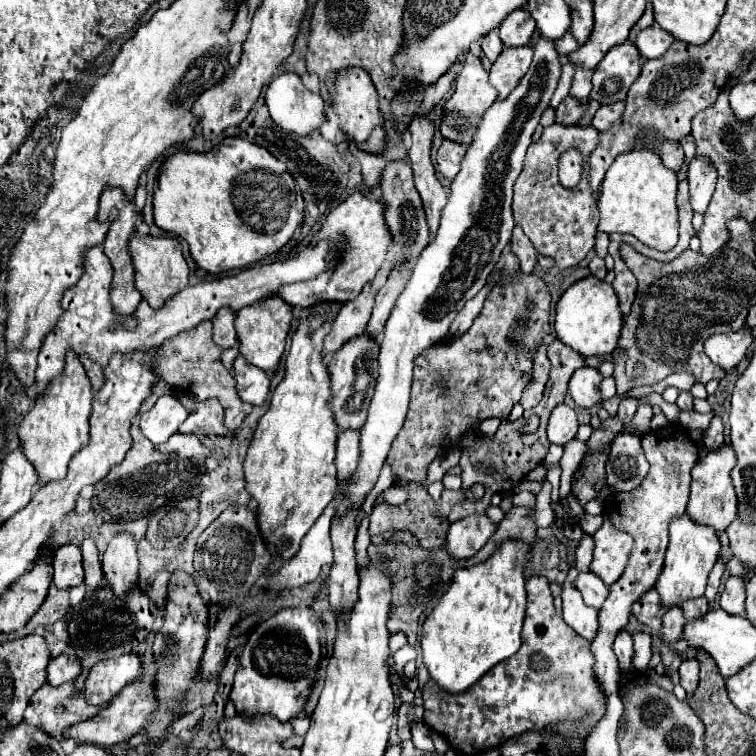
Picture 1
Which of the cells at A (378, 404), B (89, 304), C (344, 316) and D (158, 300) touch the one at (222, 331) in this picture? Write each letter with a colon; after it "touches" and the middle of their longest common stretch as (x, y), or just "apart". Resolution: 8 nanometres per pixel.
A: apart
B: touches (223, 307)
C: apart
D: apart

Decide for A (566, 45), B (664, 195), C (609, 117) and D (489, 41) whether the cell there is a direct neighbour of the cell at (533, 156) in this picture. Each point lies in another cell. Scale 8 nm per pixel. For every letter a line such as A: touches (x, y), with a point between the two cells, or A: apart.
A: apart
B: touches (598, 212)
C: touches (595, 127)
D: apart

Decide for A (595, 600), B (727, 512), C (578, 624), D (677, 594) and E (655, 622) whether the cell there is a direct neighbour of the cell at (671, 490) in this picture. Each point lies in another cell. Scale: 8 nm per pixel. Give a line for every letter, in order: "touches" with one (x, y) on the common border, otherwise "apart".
A: touches (605, 599)
B: touches (690, 484)
C: touches (598, 625)
D: touches (667, 546)
E: touches (639, 598)

